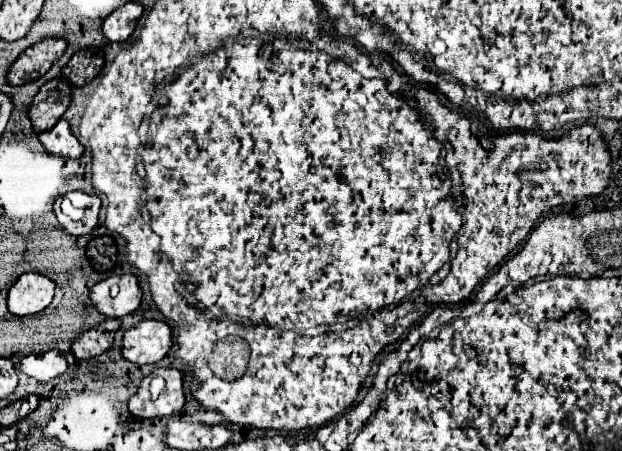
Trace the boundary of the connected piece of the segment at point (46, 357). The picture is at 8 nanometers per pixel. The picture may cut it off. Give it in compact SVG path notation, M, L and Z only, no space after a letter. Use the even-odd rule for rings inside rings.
M47 350L43 354L31 354L31 356L23 356L17 362L17 370L21 370L23 374L35 378L37 382L49 382L57 376L61 376L67 370L67 360L59 350Z

